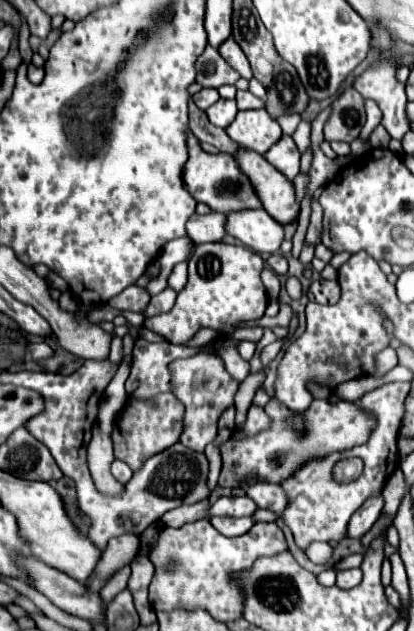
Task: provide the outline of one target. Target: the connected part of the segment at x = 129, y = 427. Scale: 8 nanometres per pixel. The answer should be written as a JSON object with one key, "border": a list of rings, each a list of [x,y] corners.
{"border":[[[171,393],[157,397],[155,403],[129,401],[123,407],[123,411],[115,417],[113,429],[115,457],[125,461],[133,471],[139,471],[149,457],[163,453],[165,449],[179,443],[179,437],[183,433],[183,415],[185,415],[183,403],[177,401]]]}

